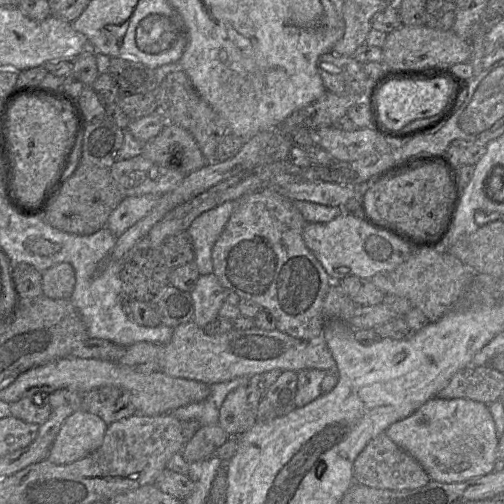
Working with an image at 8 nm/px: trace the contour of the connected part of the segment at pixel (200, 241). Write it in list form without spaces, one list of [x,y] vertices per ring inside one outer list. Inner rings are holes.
[[[236,201],[225,202],[198,216],[187,232],[192,238],[194,263],[200,275],[213,273],[212,250],[236,208]]]

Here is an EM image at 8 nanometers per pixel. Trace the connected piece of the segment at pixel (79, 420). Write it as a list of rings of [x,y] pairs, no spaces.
[[[76,410],[63,422],[47,460],[67,465],[85,458],[101,446],[107,427],[95,414]]]

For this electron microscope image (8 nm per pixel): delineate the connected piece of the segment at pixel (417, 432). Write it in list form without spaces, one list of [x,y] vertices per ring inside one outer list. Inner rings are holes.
[[[434,397],[408,417],[391,424],[386,433],[420,463],[432,481],[465,482],[498,468],[498,437],[489,404]]]

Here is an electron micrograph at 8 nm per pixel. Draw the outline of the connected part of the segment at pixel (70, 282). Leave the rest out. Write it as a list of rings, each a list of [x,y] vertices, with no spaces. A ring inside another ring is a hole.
[[[58,263],[42,272],[42,295],[52,299],[70,299],[75,283],[72,265]]]

